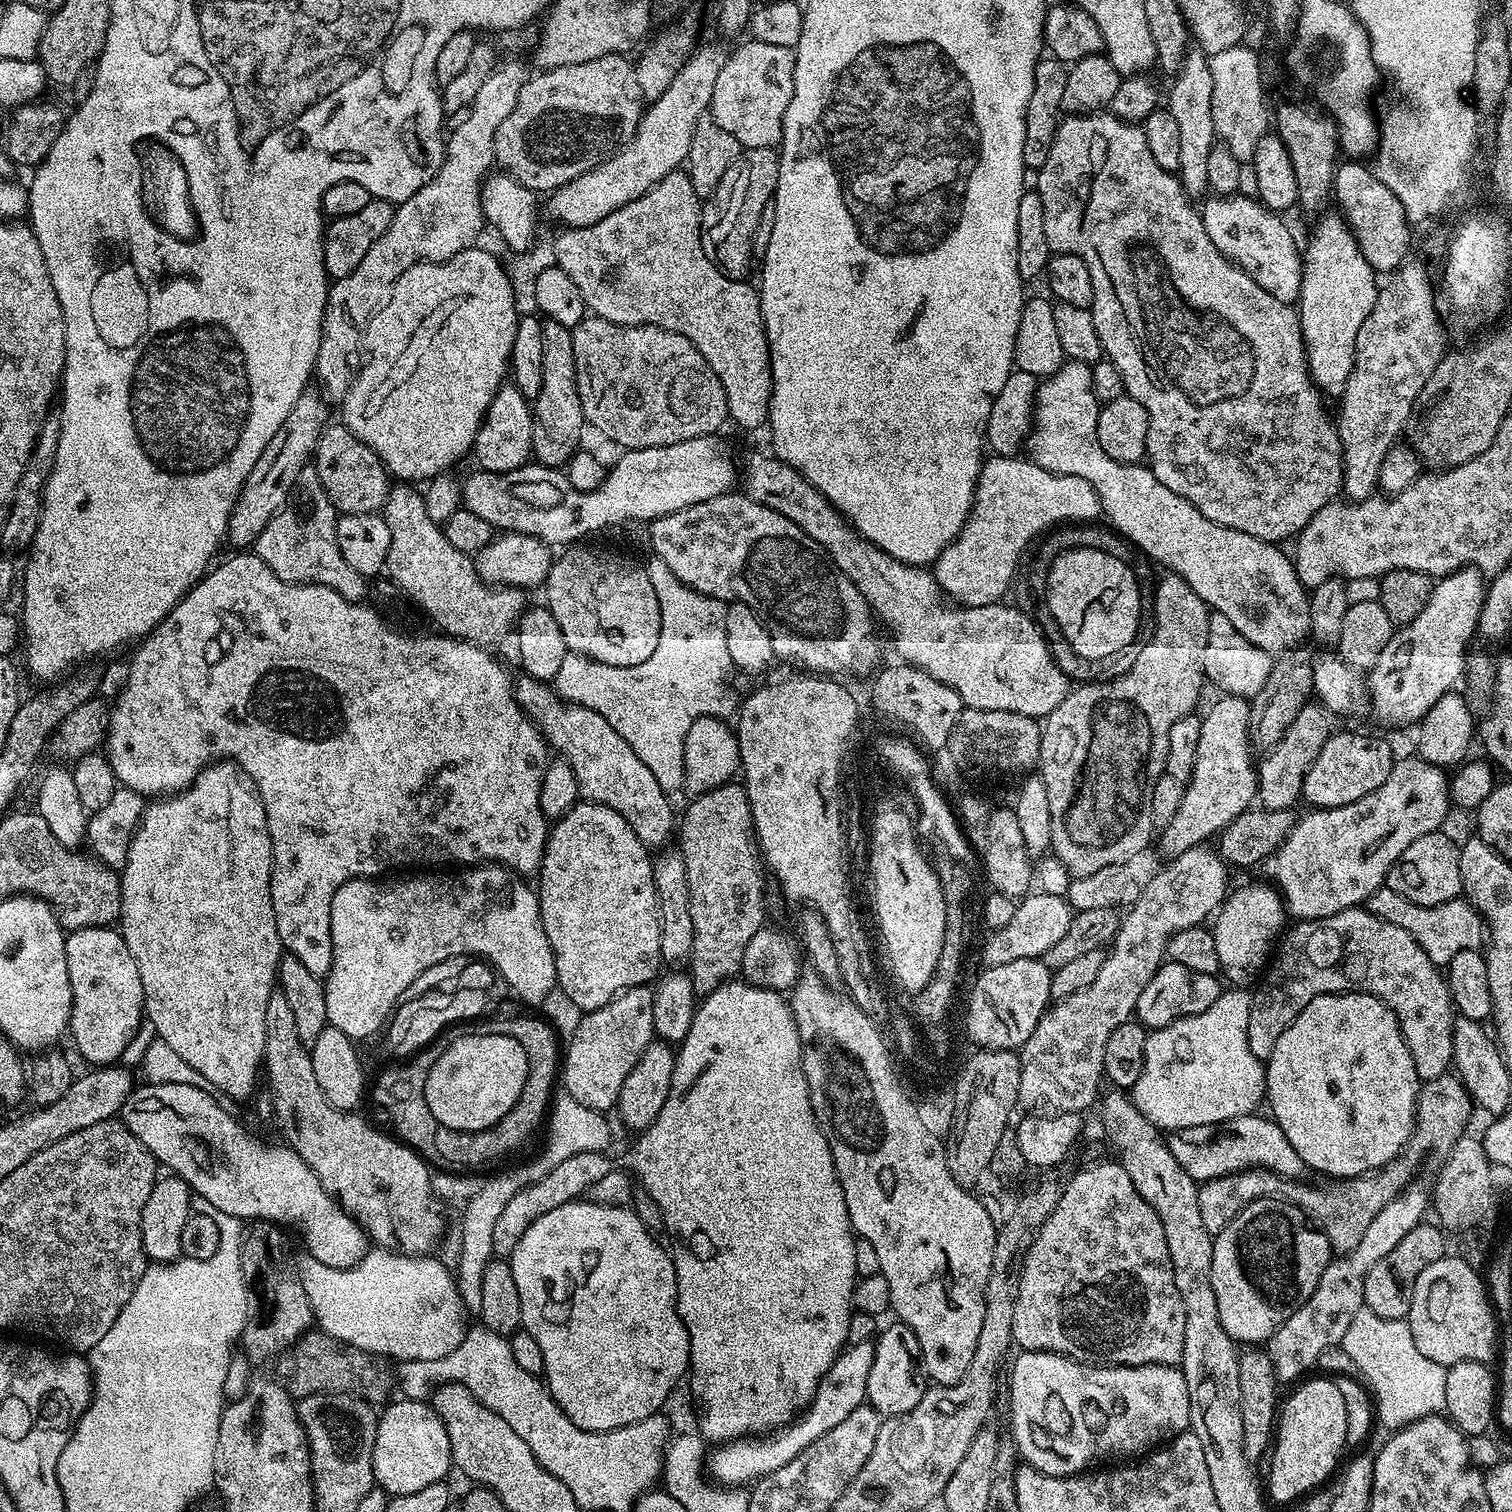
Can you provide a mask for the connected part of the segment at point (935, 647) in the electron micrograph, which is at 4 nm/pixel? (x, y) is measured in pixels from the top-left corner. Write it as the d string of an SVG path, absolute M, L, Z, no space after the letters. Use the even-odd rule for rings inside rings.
M750 453L744 460L744 468L742 464L742 484L743 480L743 495L749 496L762 506L770 506L770 510L778 510L782 518L790 518L790 522L801 528L836 568L846 574L846 578L850 578L854 586L858 586L862 598L866 598L879 623L881 620L892 631L892 640L896 643L897 654L900 655L897 657L903 663L912 664L930 674L930 678L938 678L938 682L953 688L967 707L1046 718L1067 698L1070 691L1068 676L1062 674L1050 645L1044 641L1043 634L1027 611L1020 609L1019 612L1016 608L1007 608L1007 603L1004 602L973 608L953 606L946 602L935 575L927 567L903 564L900 560L887 556L866 537L859 536L844 515L822 493L810 486L790 465L777 460L775 455Z

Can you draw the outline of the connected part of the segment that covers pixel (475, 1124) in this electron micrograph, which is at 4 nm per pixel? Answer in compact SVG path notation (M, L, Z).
M508 1033L460 1034L446 1046L426 1078L426 1106L430 1106L439 1127L463 1132L486 1130L512 1113L527 1077L526 1050Z

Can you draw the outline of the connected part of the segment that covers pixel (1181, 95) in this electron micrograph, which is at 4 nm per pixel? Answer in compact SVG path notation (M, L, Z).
M1190 50L1184 55L1179 72L1175 73L1172 89L1166 92L1166 107L1174 114L1178 126L1180 185L1189 198L1203 197L1209 191L1206 169L1210 150L1218 143L1213 119L1210 118L1210 102L1214 98L1214 77L1208 69L1208 56L1200 50Z

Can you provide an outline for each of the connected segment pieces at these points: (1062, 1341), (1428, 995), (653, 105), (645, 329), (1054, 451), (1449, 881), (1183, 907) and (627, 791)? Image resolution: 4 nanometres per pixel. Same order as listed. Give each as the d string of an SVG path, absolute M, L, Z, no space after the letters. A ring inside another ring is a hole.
M1092 1162L1081 1172L1076 1172L1063 1185L1058 1206L1046 1218L1046 1222L1038 1230L1034 1238L1034 1246L1024 1259L1022 1270L1022 1286L1018 1288L1014 1302L1014 1330L1012 1338L1017 1349L1026 1352L1056 1352L1060 1356L1069 1356L1072 1360L1079 1360L1082 1364L1097 1366L1146 1366L1147 1364L1179 1365L1182 1358L1182 1346L1186 1334L1186 1310L1182 1306L1182 1298L1178 1294L1178 1286L1174 1282L1174 1270L1170 1262L1170 1250L1166 1248L1166 1234L1162 1234L1162 1222L1158 1214L1138 1194L1134 1182L1130 1182L1130 1174L1119 1162L1104 1164L1105 1162Z
M1364 906L1343 908L1341 912L1334 914L1333 916L1327 916L1325 920L1302 920L1293 923L1293 925L1292 929L1289 927L1287 931L1283 933L1274 959L1267 965L1262 979L1255 985L1254 991L1252 992L1250 1026L1248 1027L1250 1054L1254 1054L1262 1062L1267 1061L1268 1055L1270 1055L1274 1050L1274 1042L1278 1042L1278 1034L1282 1034L1282 1030L1286 1030L1286 1026L1290 1026L1290 1022L1294 1022L1294 1018L1298 1018L1298 1014L1302 1014L1302 1010L1306 1006L1306 1002L1310 1002L1314 997L1321 996L1327 992L1369 992L1370 995L1378 997L1378 999L1387 1006L1393 1014L1395 1014L1398 1026L1404 1035L1406 1046L1414 1058L1414 1070L1419 1074L1421 1081L1427 1082L1445 1075L1445 1073L1453 1067L1454 1009L1452 1006L1452 995L1448 992L1448 981L1445 973L1441 971L1437 964L1430 962L1430 958L1426 958L1426 950L1422 950L1422 946L1418 946L1418 942L1414 942L1414 938L1410 938L1410 934L1406 934L1406 930L1402 930L1398 926L1390 926L1390 922L1386 922L1382 918L1378 918L1374 914L1370 914L1367 907Z
M701 43L689 56L688 61L680 67L674 82L666 86L663 94L645 107L644 114L640 117L640 128L625 148L615 152L598 166L586 170L586 174L578 174L578 178L566 182L547 197L548 212L560 226L585 228L594 226L594 222L602 222L606 214L614 214L614 210L642 198L642 194L646 194L658 182L662 182L666 174L677 171L687 161L690 154L690 138L694 138L694 126L698 126L700 119L711 109L714 82L718 82L718 70L722 70L722 66L728 61L728 52L725 49L720 49L716 44L703 44Z
M589 315L572 329L574 342L574 366L576 367L576 381L578 382L578 398L582 402L585 421L592 424L608 440L621 444L621 449L649 448L650 446L674 446L674 442L686 442L690 438L710 436L719 433L719 428L728 420L726 406L726 390L722 390L722 382L710 370L710 366L702 358L702 354L689 340L682 338L682 334L674 334L670 330L662 330L653 324L611 324L598 316Z
M1068 360L1053 375L1047 377L1037 387L1034 413L1034 431L1026 440L1026 451L1030 459L1042 466L1042 470L1050 470L1054 474L1066 474L1074 478L1082 478L1094 486L1100 499L1103 515L1108 515L1107 523L1124 537L1127 543L1140 548L1152 560L1157 560L1171 575L1180 576L1202 598L1212 612L1220 612L1229 619L1237 633L1248 639L1256 647L1267 654L1284 652L1295 644L1309 639L1312 630L1310 618L1309 593L1304 583L1298 578L1293 557L1280 549L1276 542L1259 540L1250 534L1242 534L1242 530L1230 530L1218 526L1218 522L1210 522L1186 498L1174 494L1174 490L1166 490L1158 478L1154 478L1151 468L1143 463L1123 464L1114 462L1102 446L1098 446L1098 414L1101 403L1096 399L1092 389L1092 369L1077 360Z
M1443 831L1422 834L1418 842L1410 842L1406 850L1396 859L1396 864L1388 871L1386 887L1398 890L1402 898L1410 898L1410 902L1422 906L1438 906L1461 895L1460 882L1460 850L1457 841L1444 836Z
M1208 846L1191 848L1182 854L1171 857L1151 879L1143 890L1141 897L1123 913L1120 929L1107 949L1102 970L1090 986L1078 990L1064 1000L1056 1000L1047 1012L1042 1014L1038 1026L1034 1026L1034 1034L1026 1038L1026 1042L1018 1049L1020 1058L1020 1098L1019 1107L1024 1110L1036 1110L1039 1104L1049 1104L1053 1113L1078 1112L1087 1113L1088 1107L1097 1103L1101 1095L1100 1080L1104 1076L1104 1055L1106 1042L1110 1042L1110 1034L1118 1030L1118 1026L1129 1023L1136 1011L1136 1003L1146 990L1150 978L1165 963L1167 943L1176 932L1183 928L1203 925L1208 915L1211 917L1224 903L1230 892L1228 886L1229 865L1222 859L1219 851L1208 849Z
M525 675L519 679L514 687L521 708L540 729L549 749L564 759L570 770L574 770L580 800L601 804L622 814L649 850L663 849L671 836L673 839L678 816L672 813L669 793L658 786L658 779L650 774L646 763L634 754L634 750L630 750L630 742L626 742L626 738L622 738L622 734L618 734L602 714L594 714L594 710L560 699L545 681Z

